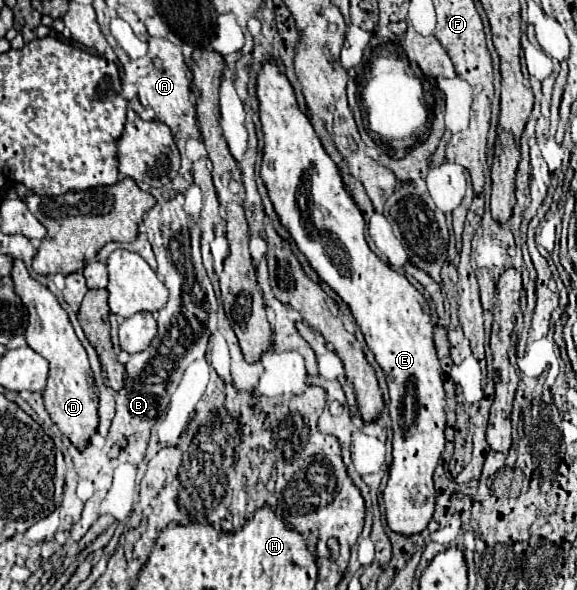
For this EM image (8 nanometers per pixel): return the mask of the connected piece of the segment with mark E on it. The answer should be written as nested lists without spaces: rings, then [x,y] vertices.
[[[265,59],[257,75],[257,99],[259,99],[259,117],[263,125],[263,161],[261,161],[261,179],[269,191],[275,211],[281,217],[281,223],[289,229],[297,247],[305,253],[311,267],[319,277],[349,305],[361,333],[365,335],[367,347],[373,351],[377,363],[381,365],[387,385],[389,385],[389,415],[393,423],[393,463],[389,471],[389,481],[383,491],[385,517],[391,531],[401,535],[421,533],[433,515],[435,507],[435,489],[433,489],[433,471],[443,453],[445,445],[445,391],[441,381],[441,367],[433,347],[433,327],[429,319],[429,303],[425,297],[405,279],[405,275],[395,273],[385,261],[381,261],[365,241],[365,221],[353,201],[345,191],[341,173],[333,159],[323,149],[309,117],[299,109],[295,91],[287,81],[285,67],[275,59]]]

